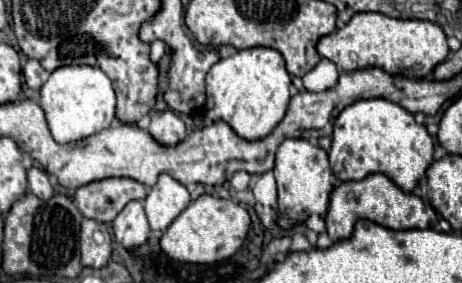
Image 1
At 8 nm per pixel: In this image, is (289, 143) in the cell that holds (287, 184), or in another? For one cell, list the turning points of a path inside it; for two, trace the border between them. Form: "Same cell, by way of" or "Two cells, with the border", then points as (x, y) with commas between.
Same cell, by way of (288, 170)

